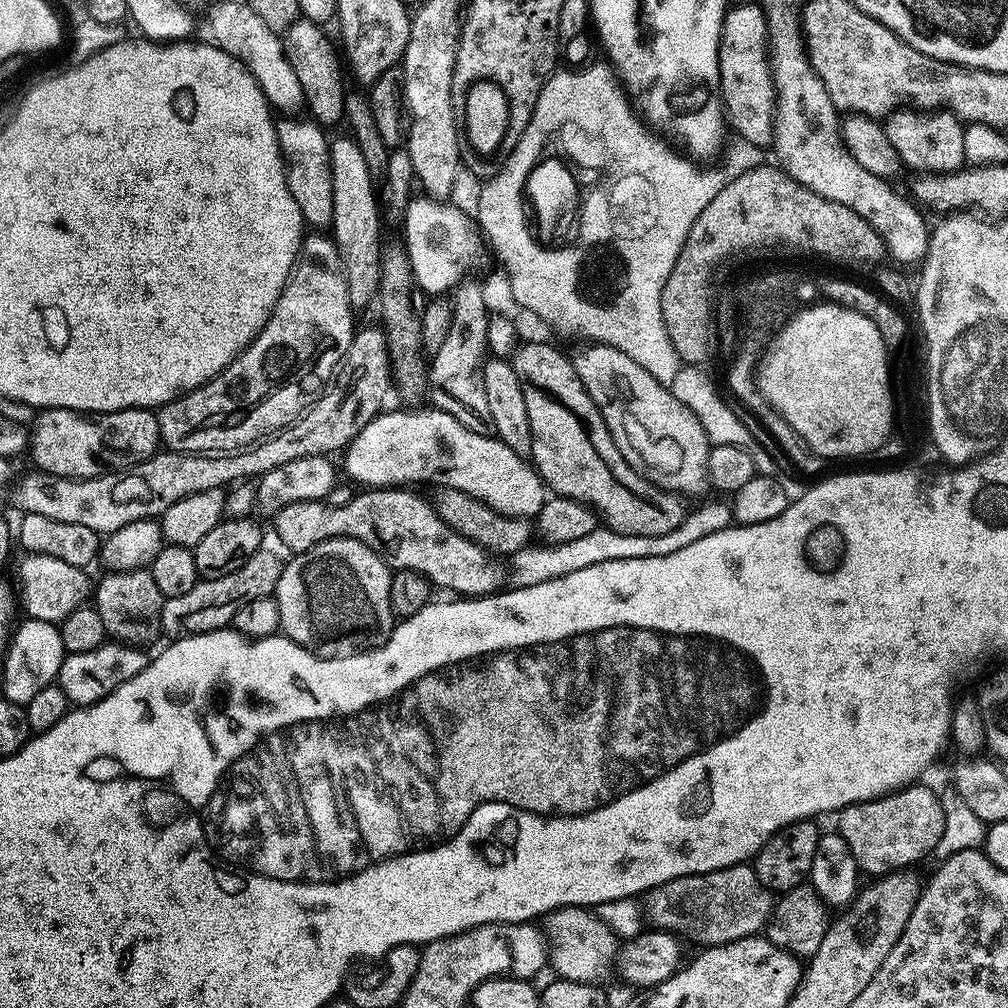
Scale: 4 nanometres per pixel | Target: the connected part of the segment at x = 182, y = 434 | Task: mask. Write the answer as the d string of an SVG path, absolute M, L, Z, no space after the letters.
M324 234L305 235L302 255L264 329L213 380L206 381L202 387L184 393L159 409L156 421L163 447L193 454L231 454L299 420L320 399L326 385L333 379L332 371L339 364L341 367L347 357L354 335L352 315L354 309L346 290L344 267L340 265L335 243Z

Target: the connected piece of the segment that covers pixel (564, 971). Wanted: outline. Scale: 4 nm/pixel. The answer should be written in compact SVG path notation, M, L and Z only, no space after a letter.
M584 906L554 908L542 920L542 932L546 937L546 960L562 980L592 982L597 978L599 964L611 957L617 949L618 938L600 921L595 911Z

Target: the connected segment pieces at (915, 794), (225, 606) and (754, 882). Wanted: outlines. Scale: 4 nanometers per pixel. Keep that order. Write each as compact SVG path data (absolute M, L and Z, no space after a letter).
M924 782L909 784L907 788L901 788L900 791L892 792L889 796L880 796L877 800L867 800L861 804L846 806L840 809L838 819L840 819L838 831L846 842L846 846L850 846L850 854L854 854L857 869L861 873L869 872L869 877L872 878L879 878L897 870L909 869L923 856L931 857L942 838L944 825L942 802L937 789L927 788Z
M261 546L242 567L234 570L234 574L226 574L213 580L201 578L194 586L194 590L181 594L179 598L165 599L160 615L161 629L165 633L195 634L217 632L220 628L229 627L241 604L275 593L284 566L285 561L280 560L278 553L271 552L268 546Z
M747 863L674 878L650 889L643 900L643 915L653 929L671 932L685 941L697 940L700 946L729 944L757 935L763 929L760 927L769 923L774 907L773 893L760 885L755 867Z

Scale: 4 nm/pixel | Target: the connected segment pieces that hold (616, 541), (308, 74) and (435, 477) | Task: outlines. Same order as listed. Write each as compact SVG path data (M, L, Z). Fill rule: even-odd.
M724 501L710 502L702 505L694 512L689 511L674 530L662 535L622 535L607 526L597 526L589 534L576 538L571 542L559 545L527 546L509 557L510 574L508 576L511 587L525 588L526 586L538 585L539 582L553 580L556 577L573 573L574 570L585 569L586 566L597 565L598 562L625 560L626 558L638 557L662 557L666 554L690 546L699 538L718 533L731 525L731 507ZM644 544L650 546L644 548Z
M299 19L291 28L288 29L283 37L284 53L290 62L290 66L294 66L294 74L298 74L298 82L302 82L302 92L304 94L304 102L307 111L310 113L311 119L321 126L329 126L328 124L336 124L344 116L344 76L346 80L346 72L342 67L342 60L336 57L338 48L332 45L330 37L324 33L325 29L321 25L315 24L313 20Z
M435 406L421 410L400 410L404 412L381 411L363 430L354 437L346 449L348 462L344 468L353 476L357 485L369 489L386 488L403 485L403 480L429 480L440 488L462 490L474 498L478 498L486 506L502 515L535 518L542 510L546 499L546 485L525 457L514 454L510 446L497 440L495 435L483 436L458 422L450 414L440 411Z

